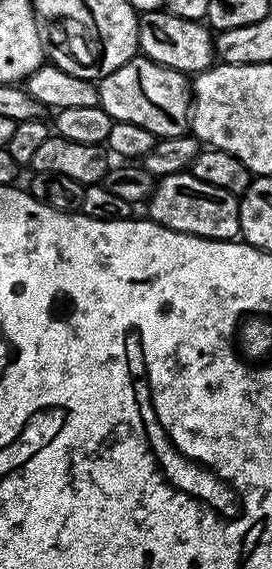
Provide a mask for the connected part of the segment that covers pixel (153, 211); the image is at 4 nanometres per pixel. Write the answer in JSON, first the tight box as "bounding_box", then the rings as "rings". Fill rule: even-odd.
{"bounding_box":[147,171,241,241],"rings":[[[188,171],[167,175],[154,184],[153,193],[147,202],[148,220],[196,237],[206,237],[216,241],[232,241],[241,231],[241,207],[238,194],[223,191],[223,187],[211,187],[195,179]]]}

